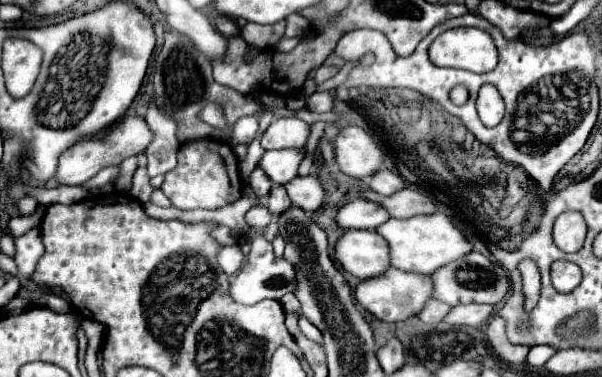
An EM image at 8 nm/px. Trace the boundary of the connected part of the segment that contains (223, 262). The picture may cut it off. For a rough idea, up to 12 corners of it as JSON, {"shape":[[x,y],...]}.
{"shape":[[225,246],[219,252],[219,266],[235,274],[243,264],[239,246]]}

